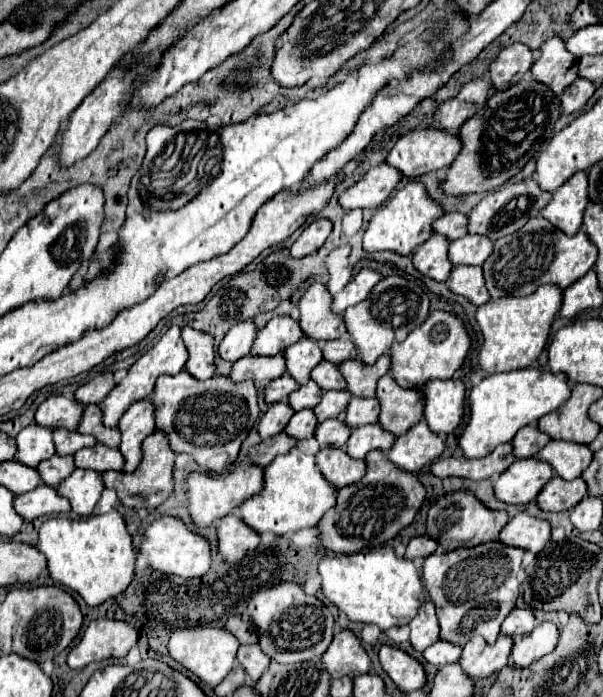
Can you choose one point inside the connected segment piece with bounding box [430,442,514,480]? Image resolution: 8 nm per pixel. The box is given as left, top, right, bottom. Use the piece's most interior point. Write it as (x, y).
(494, 464)

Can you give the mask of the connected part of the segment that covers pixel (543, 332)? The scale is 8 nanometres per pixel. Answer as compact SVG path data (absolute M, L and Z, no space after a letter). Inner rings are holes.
M546 284L540 286L534 294L524 298L500 298L490 300L476 310L476 322L482 332L482 346L478 354L478 364L486 374L510 372L528 366L536 366L540 352L546 346L550 326L562 306L562 290Z

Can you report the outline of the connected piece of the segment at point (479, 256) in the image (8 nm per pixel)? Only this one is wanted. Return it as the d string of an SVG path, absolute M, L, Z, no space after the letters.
M464 236L460 240L450 242L448 260L452 266L480 266L492 252L492 240L486 236Z

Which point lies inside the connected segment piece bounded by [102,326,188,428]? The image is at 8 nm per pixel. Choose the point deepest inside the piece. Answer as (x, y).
(168, 356)

